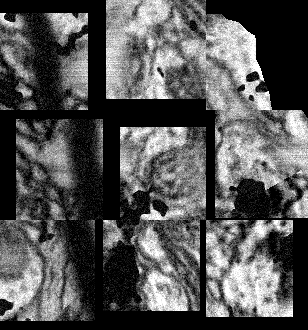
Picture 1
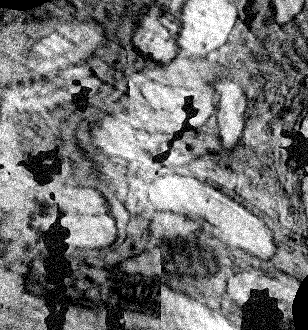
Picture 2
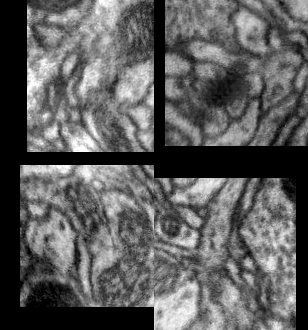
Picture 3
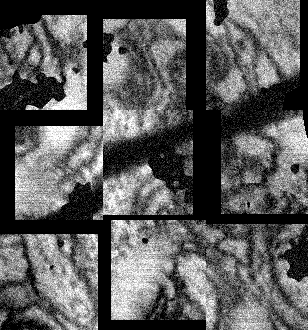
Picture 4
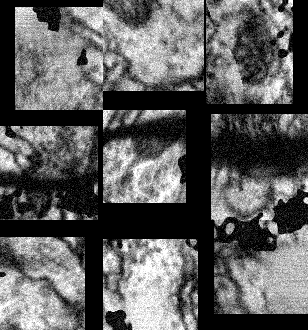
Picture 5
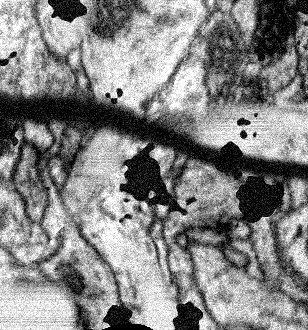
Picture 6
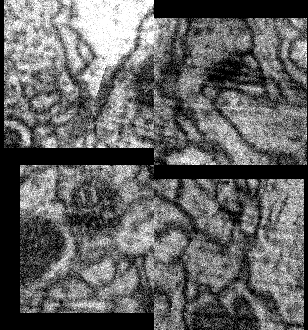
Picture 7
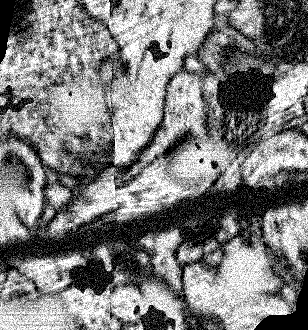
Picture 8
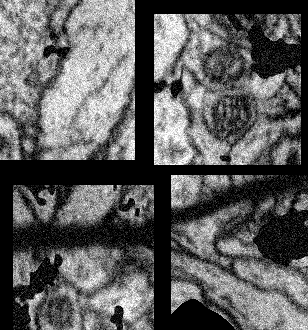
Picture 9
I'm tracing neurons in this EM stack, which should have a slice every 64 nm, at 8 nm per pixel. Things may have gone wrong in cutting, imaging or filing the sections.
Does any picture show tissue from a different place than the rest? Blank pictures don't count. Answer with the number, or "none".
2

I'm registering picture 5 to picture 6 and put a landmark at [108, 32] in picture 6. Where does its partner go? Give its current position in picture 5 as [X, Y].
[140, 29]

